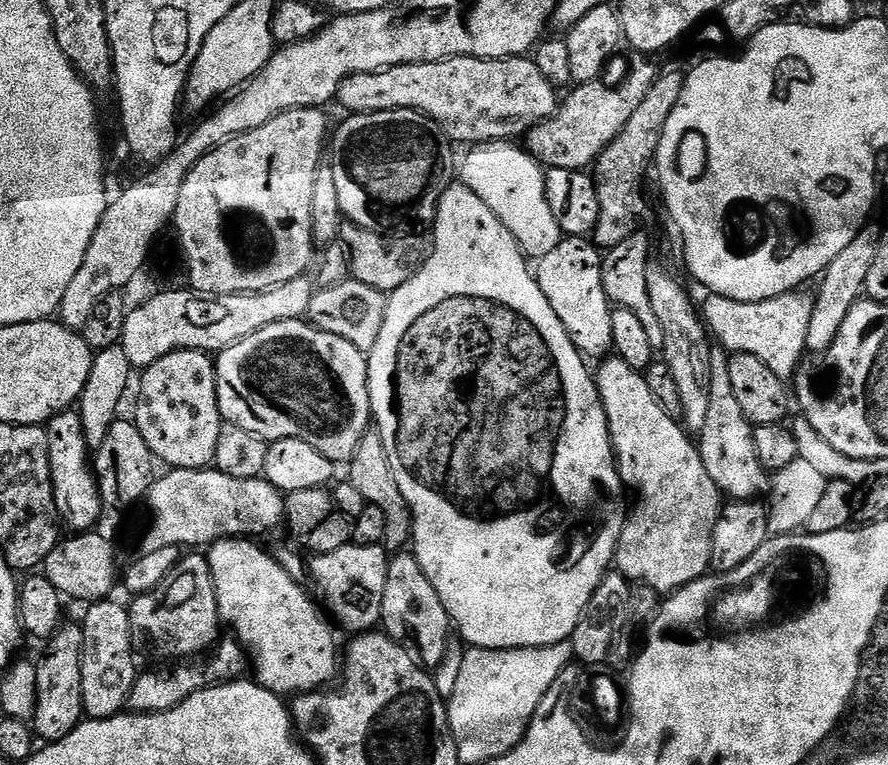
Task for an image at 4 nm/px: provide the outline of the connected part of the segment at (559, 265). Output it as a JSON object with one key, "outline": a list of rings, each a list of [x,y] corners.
{"outline":[[[579,236],[561,239],[557,248],[535,261],[534,275],[542,294],[546,294],[546,302],[554,306],[558,322],[562,322],[580,355],[607,357],[613,351],[610,330],[613,305],[602,286],[602,256],[593,241]]]}

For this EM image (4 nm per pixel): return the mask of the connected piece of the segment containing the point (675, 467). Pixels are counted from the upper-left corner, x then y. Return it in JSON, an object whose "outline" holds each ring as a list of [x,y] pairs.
{"outline":[[[618,358],[605,359],[601,364],[604,365],[600,369],[595,369],[594,379],[600,401],[606,410],[618,470],[627,487],[629,484],[636,488],[640,495],[640,501],[623,521],[614,564],[632,584],[645,584],[659,594],[671,594],[701,579],[707,573],[704,571],[712,568],[712,522],[718,508],[718,489],[710,474],[706,474],[699,447],[681,428],[677,417],[656,401],[647,379]]]}

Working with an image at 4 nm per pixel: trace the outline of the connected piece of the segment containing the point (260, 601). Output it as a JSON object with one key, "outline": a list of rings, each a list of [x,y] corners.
{"outline":[[[225,538],[216,541],[207,549],[221,621],[236,631],[233,632],[235,639],[243,644],[254,672],[256,668],[255,683],[261,684],[266,690],[281,698],[288,698],[293,694],[315,692],[331,685],[338,676],[336,640],[332,637],[331,626],[324,621],[325,613],[321,605],[315,599],[312,601],[300,589],[303,587],[297,580],[290,578],[286,570],[282,570],[282,566],[270,552],[263,552],[254,544],[257,543],[248,538]]]}

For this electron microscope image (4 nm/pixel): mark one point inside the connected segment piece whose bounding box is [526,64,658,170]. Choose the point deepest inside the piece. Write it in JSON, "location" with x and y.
{"location":[584,124]}

